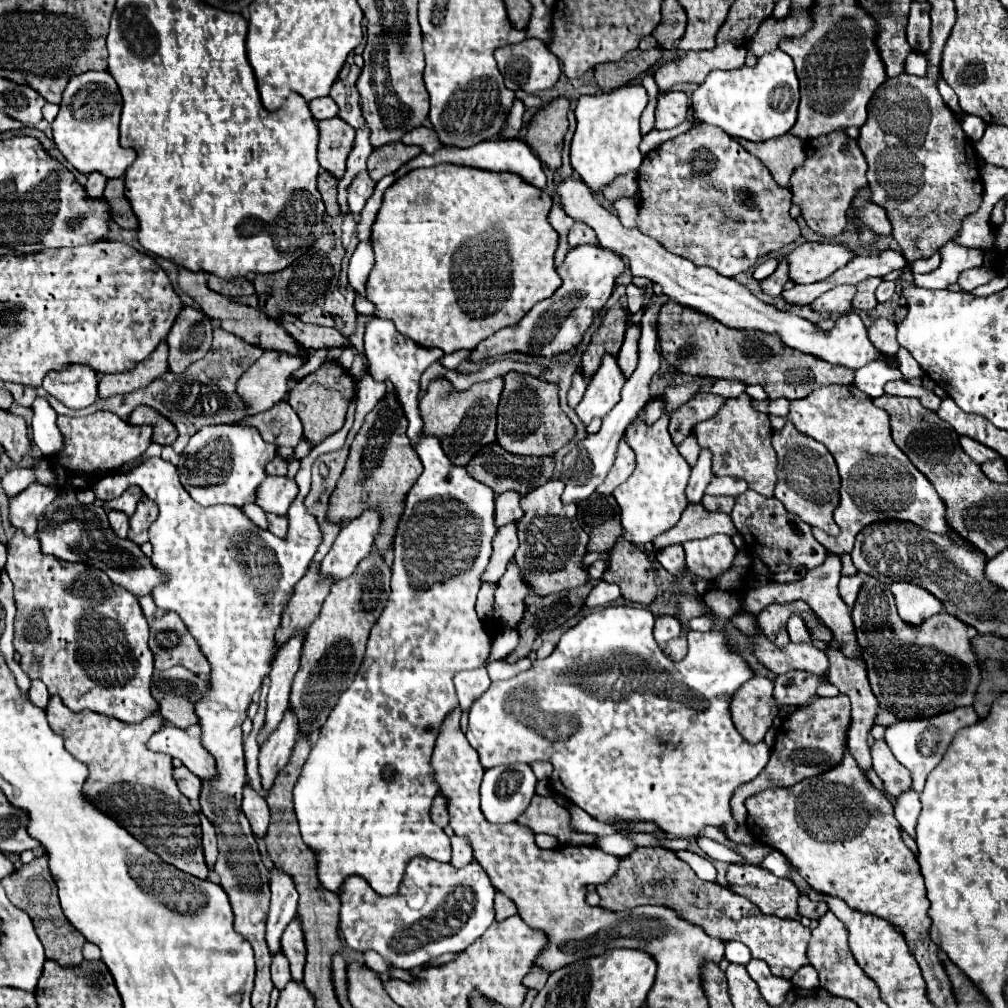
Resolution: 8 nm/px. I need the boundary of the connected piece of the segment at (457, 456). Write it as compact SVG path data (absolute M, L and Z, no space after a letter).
M434 378L420 400L422 420L426 434L442 438L442 446L454 464L466 466L466 462L480 450L480 442L496 440L496 408L504 388L502 378L492 378L488 382L476 382L468 390L456 390L446 378Z

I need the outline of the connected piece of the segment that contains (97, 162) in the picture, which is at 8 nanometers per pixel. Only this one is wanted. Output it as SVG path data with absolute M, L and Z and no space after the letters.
M86 72L82 76L70 78L62 96L60 112L52 122L52 132L56 148L76 170L84 174L98 170L106 178L120 178L134 162L136 152L132 148L120 146L120 108L120 90L116 86L116 80L108 72Z

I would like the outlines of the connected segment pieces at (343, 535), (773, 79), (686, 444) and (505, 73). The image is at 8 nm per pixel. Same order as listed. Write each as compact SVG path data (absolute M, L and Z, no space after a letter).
M366 510L358 518L344 522L336 542L320 562L322 574L334 576L334 580L348 578L356 570L358 562L372 550L374 538L380 532L380 524L380 510Z
M774 50L758 58L754 68L742 66L736 70L712 70L702 84L702 104L696 112L696 120L722 128L734 138L746 138L750 142L764 142L786 134L796 122L796 110L800 102L800 86L792 58Z
M690 432L688 438L678 446L678 450L680 450L680 454L686 458L686 462L688 462L690 466L694 466L696 458L698 458L698 454L700 454L700 446L698 446L698 442L696 442L696 434Z
M526 38L522 40L520 44L510 44L510 46L502 46L502 48L496 48L494 52L494 58L498 62L498 70L504 78L504 84L508 90L526 90L530 94L534 92L540 92L540 90L548 90L556 84L558 76L560 76L560 62L558 58L548 50L548 46L542 42L542 40L536 40L536 38Z

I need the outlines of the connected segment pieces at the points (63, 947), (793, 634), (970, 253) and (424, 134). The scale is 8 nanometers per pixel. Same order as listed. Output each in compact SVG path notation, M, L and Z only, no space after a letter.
M36 856L32 862L24 864L20 870L16 870L14 874L10 874L8 878L2 880L2 886L6 890L6 896L10 898L10 902L18 908L22 908L34 922L36 934L46 950L46 958L56 960L62 966L74 966L82 962L82 944L84 944L84 936L68 922L68 918L64 916L60 902L58 902L58 888L54 884L54 878L50 874L48 868L48 856Z
M792 614L792 616L788 618L786 630L788 630L788 634L790 634L790 640L796 642L796 644L806 642L806 644L810 644L810 646L814 646L814 648L818 648L818 650L828 650L828 644L822 642L822 640L816 640L814 634L812 634L812 630L806 626L806 622L804 622L798 614Z
M946 242L942 248L942 264L933 272L913 274L914 283L927 289L946 289L958 282L958 276L966 268L978 268L984 262L984 250L966 248L956 242Z
M424 126L406 132L404 138L402 138L402 142L406 142L406 144L418 144L426 154L434 154L438 148L444 146L440 142L438 134L434 132L434 128L424 128Z

